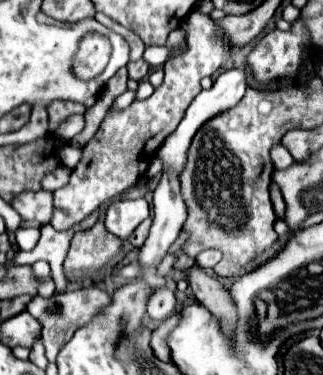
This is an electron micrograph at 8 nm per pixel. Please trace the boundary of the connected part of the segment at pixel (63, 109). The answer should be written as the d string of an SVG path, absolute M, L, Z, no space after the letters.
M63 100L51 102L51 104L47 106L50 131L54 133L55 130L57 130L57 126L59 126L63 120L72 114L83 114L83 110L85 110L85 106L79 104L79 102L71 102L71 100L67 100L67 102L63 102Z

